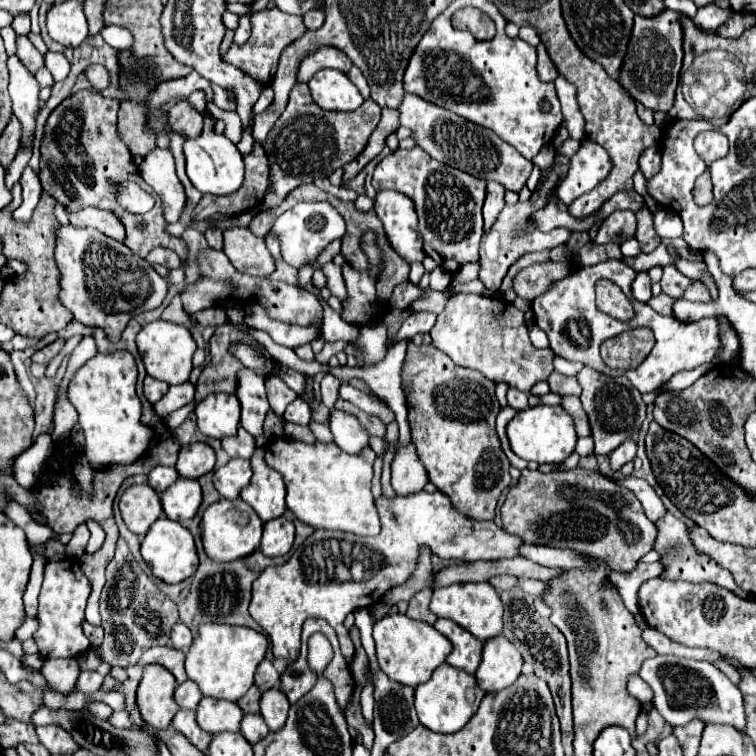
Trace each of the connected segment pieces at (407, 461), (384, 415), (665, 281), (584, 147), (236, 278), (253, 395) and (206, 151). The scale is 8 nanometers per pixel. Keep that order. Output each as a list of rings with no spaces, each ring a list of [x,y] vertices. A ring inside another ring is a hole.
[[[409,444],[403,450],[399,450],[399,454],[395,456],[391,468],[393,468],[391,484],[393,484],[393,490],[399,496],[411,494],[411,492],[419,492],[427,484],[427,472],[419,462],[413,444]]]
[[[341,384],[341,390],[339,390],[339,396],[347,402],[351,402],[353,406],[357,406],[359,410],[371,414],[371,416],[377,416],[383,424],[389,424],[395,420],[395,414],[393,410],[387,406],[387,402],[375,394],[367,394],[363,390],[357,390],[349,384]]]
[[[663,266],[663,278],[661,278],[661,288],[665,294],[673,298],[681,298],[685,286],[689,286],[691,278],[685,278],[675,266]]]
[[[583,140],[579,150],[570,159],[567,176],[556,189],[557,198],[565,204],[571,204],[581,194],[593,190],[593,186],[597,186],[611,168],[607,151],[592,140]]]
[[[205,248],[197,252],[197,264],[199,264],[199,274],[201,278],[193,284],[187,284],[181,290],[181,302],[187,314],[197,314],[201,310],[219,306],[223,308],[227,302],[233,302],[237,306],[241,306],[243,310],[249,304],[263,304],[269,318],[279,320],[279,322],[287,322],[287,324],[299,324],[299,326],[317,326],[321,328],[323,324],[323,306],[317,300],[315,294],[309,294],[303,288],[285,284],[285,282],[277,282],[277,280],[269,280],[269,278],[253,278],[247,274],[241,274],[233,268],[233,264],[229,262],[229,258],[223,252],[217,252],[213,248]]]
[[[243,370],[239,374],[239,386],[237,386],[237,398],[241,402],[241,426],[255,436],[257,446],[265,446],[263,438],[263,420],[269,412],[269,402],[265,394],[265,378],[257,376],[251,370]]]
[[[209,110],[205,114],[203,132],[197,138],[187,138],[183,142],[183,154],[185,154],[185,162],[187,162],[187,176],[199,192],[215,194],[215,196],[227,196],[227,194],[237,192],[243,186],[241,152],[237,150],[237,146],[229,138],[215,134],[213,118],[211,118]]]

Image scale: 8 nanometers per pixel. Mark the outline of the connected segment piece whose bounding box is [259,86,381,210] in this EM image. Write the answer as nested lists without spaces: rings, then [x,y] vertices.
[[[295,86],[287,108],[277,118],[263,144],[269,160],[269,190],[259,210],[279,206],[297,186],[311,184],[315,178],[329,178],[337,168],[355,160],[367,146],[371,132],[377,128],[379,116],[381,108],[371,98],[351,112],[327,112],[313,102],[307,86]]]

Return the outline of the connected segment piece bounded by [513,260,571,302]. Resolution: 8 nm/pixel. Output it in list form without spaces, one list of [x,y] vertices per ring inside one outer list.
[[[549,260],[545,264],[533,264],[519,271],[513,279],[513,288],[519,297],[533,302],[555,282],[565,278],[569,272],[571,272],[569,262]]]

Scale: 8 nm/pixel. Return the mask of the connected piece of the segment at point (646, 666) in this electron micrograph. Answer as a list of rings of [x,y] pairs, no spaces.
[[[655,656],[643,662],[639,676],[653,688],[655,708],[673,728],[691,720],[701,720],[705,724],[729,724],[737,730],[745,728],[743,696],[739,688],[711,662],[687,660],[679,656]]]

